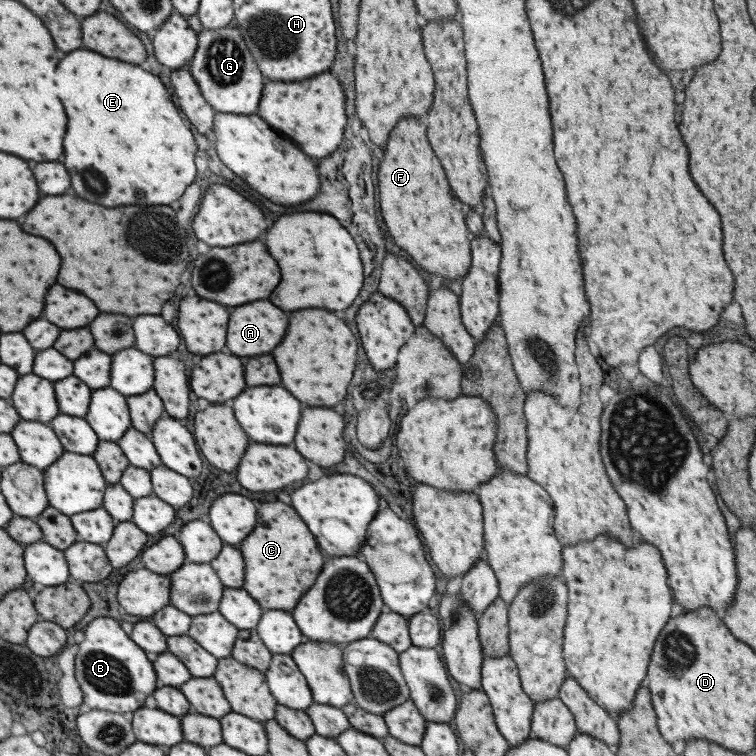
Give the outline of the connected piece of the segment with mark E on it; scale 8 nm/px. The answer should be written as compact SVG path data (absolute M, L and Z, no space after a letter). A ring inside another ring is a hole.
M73 50L57 64L55 86L61 84L57 100L69 112L75 138L63 138L63 166L69 166L71 190L107 208L119 204L175 202L185 184L193 182L195 142L159 78L89 50ZM77 124L77 128L73 128ZM89 168L89 170L85 170Z

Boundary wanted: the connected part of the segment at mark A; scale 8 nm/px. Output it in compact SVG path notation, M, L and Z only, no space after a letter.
M257 300L251 304L243 304L239 308L233 308L229 314L225 348L229 350L229 354L235 356L259 356L271 352L279 344L279 340L285 334L285 328L287 328L287 314L275 308L271 302Z

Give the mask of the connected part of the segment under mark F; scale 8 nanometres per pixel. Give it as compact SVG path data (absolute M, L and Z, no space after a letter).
M411 116L397 120L393 132L389 132L383 160L377 164L377 196L389 234L415 264L442 278L463 279L469 272L471 248L461 202L451 194L445 174L425 140L425 126Z

